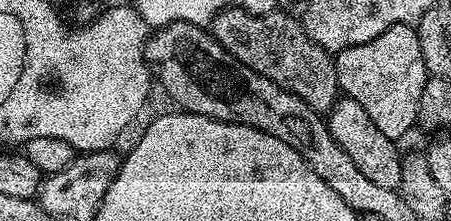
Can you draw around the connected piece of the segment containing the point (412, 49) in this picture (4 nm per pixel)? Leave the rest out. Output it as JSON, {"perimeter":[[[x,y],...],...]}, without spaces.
{"perimeter":[[[414,25],[391,26],[387,30],[383,30],[383,34],[379,34],[379,38],[371,38],[371,42],[356,44],[336,53],[335,63],[338,89],[355,102],[359,102],[359,106],[363,106],[363,110],[367,110],[371,122],[375,122],[375,126],[379,126],[379,130],[383,130],[383,134],[387,134],[387,138],[391,138],[395,142],[400,141],[400,136],[407,135],[412,128],[415,128],[419,98],[423,94],[427,73],[423,62],[423,50],[419,50],[419,38]]]}

